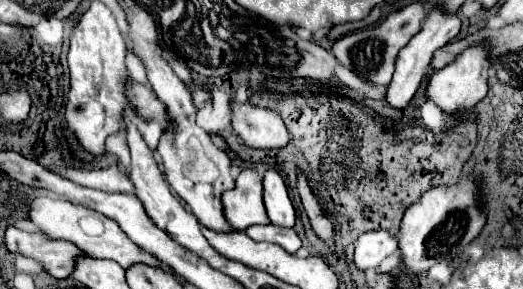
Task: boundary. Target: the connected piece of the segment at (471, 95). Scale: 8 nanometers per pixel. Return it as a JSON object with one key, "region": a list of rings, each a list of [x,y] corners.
{"region":[[[475,43],[469,45],[453,63],[449,63],[445,69],[435,71],[431,75],[427,97],[433,99],[445,113],[455,113],[461,109],[475,107],[485,95],[487,95],[487,79],[489,79],[489,45],[487,43]]]}

